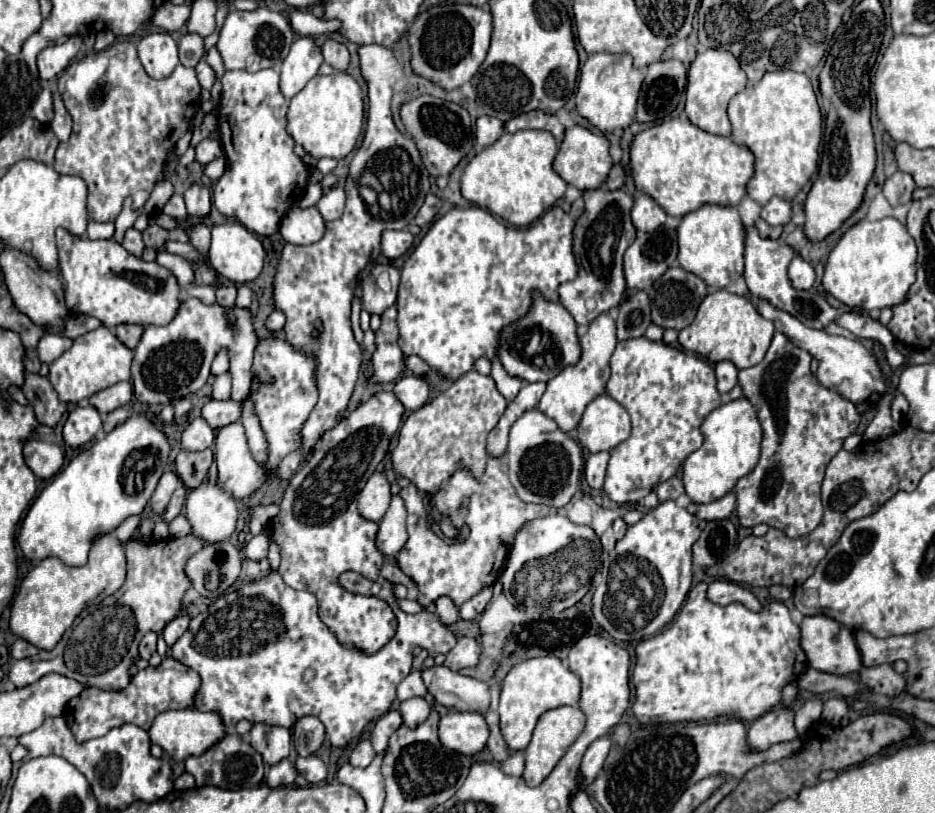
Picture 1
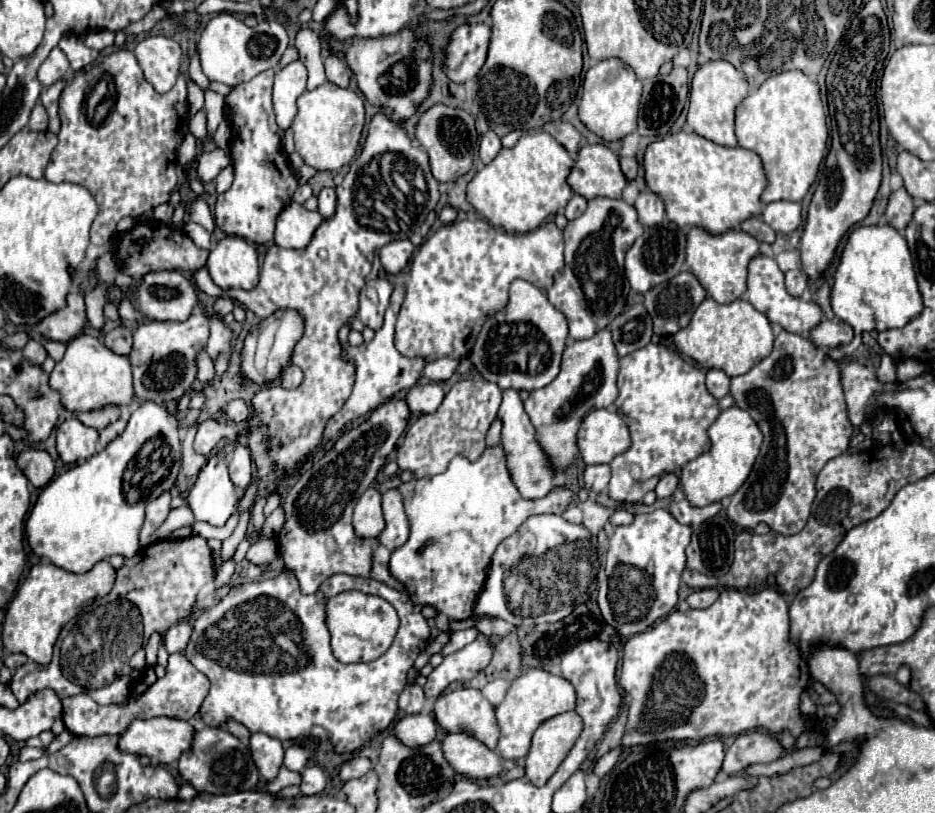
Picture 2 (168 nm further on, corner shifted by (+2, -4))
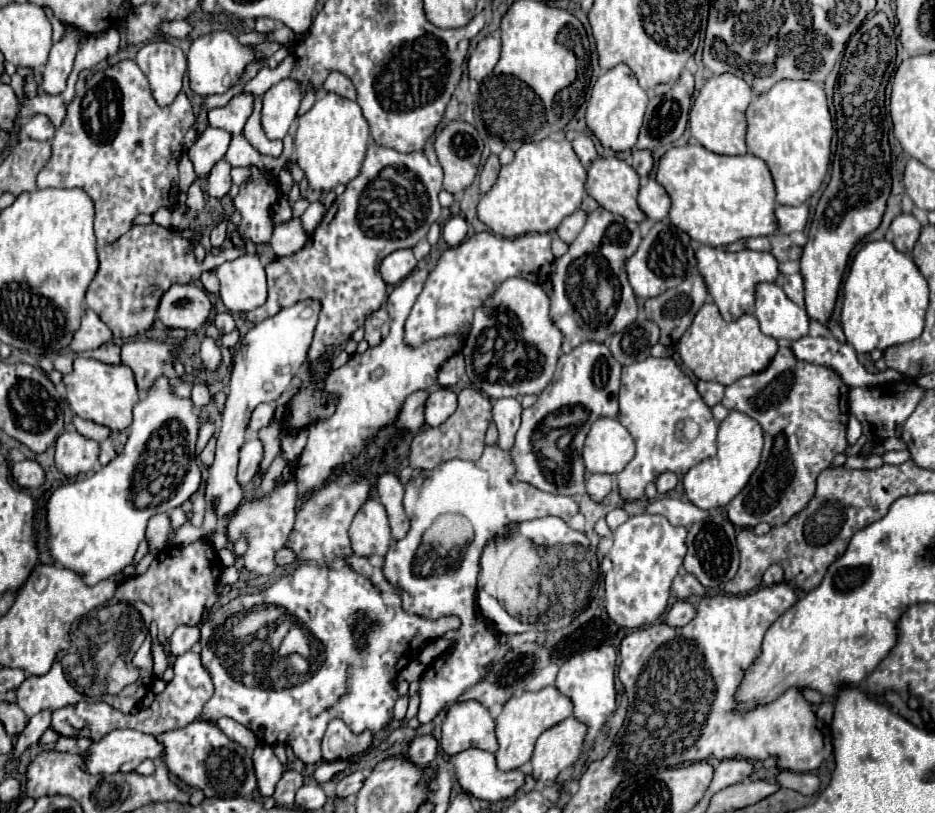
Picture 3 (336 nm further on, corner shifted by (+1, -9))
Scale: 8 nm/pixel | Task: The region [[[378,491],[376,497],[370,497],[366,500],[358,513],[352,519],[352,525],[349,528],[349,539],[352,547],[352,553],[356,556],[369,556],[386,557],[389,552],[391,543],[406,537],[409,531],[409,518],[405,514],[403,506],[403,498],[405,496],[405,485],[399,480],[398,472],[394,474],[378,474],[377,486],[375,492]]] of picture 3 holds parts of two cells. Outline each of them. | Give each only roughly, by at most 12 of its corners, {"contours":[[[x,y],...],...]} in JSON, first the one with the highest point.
{"contours":[[[398,472],[378,474],[376,498],[393,541],[406,537],[409,518]],[[370,497],[349,528],[353,555],[386,557],[386,510]]]}

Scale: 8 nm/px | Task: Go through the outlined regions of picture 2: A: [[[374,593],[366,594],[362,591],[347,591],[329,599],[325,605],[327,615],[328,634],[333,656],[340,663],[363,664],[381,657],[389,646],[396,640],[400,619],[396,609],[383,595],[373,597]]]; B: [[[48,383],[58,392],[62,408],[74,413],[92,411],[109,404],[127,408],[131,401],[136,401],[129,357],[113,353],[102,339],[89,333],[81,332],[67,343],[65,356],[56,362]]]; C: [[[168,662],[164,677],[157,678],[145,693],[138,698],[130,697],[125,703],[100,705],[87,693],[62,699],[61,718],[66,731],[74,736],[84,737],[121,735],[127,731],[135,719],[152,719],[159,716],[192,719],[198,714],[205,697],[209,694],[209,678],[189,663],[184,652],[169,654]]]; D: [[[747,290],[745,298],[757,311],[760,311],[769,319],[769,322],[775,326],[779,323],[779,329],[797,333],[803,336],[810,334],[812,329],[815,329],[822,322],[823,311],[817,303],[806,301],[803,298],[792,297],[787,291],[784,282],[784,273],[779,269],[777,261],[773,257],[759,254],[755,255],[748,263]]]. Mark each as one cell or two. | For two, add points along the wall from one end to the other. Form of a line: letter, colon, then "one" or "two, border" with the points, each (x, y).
A: one
B: one
C: one
D: one

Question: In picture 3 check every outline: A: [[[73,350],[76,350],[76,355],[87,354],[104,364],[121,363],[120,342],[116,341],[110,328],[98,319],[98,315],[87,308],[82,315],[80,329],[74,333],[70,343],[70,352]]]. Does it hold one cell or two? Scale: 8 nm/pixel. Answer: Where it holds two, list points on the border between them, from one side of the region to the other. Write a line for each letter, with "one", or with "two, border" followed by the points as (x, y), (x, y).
A: two, border (115, 341), (112, 340), (104, 343), (87, 354)

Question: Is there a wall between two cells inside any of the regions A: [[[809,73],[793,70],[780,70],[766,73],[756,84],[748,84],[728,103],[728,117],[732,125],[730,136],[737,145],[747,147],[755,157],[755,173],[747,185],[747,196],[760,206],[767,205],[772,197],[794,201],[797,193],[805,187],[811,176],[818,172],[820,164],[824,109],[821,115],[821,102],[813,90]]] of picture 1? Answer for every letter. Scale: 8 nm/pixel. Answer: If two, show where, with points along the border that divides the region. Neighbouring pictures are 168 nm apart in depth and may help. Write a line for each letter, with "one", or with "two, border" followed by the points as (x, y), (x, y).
A: one

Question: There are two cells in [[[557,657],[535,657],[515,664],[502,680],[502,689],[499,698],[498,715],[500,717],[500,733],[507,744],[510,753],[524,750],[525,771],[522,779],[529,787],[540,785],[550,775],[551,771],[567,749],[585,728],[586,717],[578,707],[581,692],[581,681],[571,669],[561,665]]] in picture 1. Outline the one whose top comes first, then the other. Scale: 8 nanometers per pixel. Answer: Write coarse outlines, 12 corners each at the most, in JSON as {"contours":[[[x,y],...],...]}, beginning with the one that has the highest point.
{"contours":[[[557,657],[515,664],[498,715],[510,753],[539,717],[578,705],[581,681]],[[578,705],[539,717],[522,779],[540,785],[583,732]]]}

